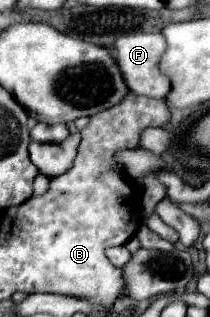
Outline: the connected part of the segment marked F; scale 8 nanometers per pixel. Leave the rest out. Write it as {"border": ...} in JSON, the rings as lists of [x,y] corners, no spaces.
{"border":[[[129,32],[127,36],[119,36],[113,44],[113,58],[119,66],[119,72],[127,84],[127,88],[135,94],[143,94],[149,98],[165,98],[169,92],[169,80],[159,72],[159,58],[165,50],[163,34],[145,34],[145,32]]]}

